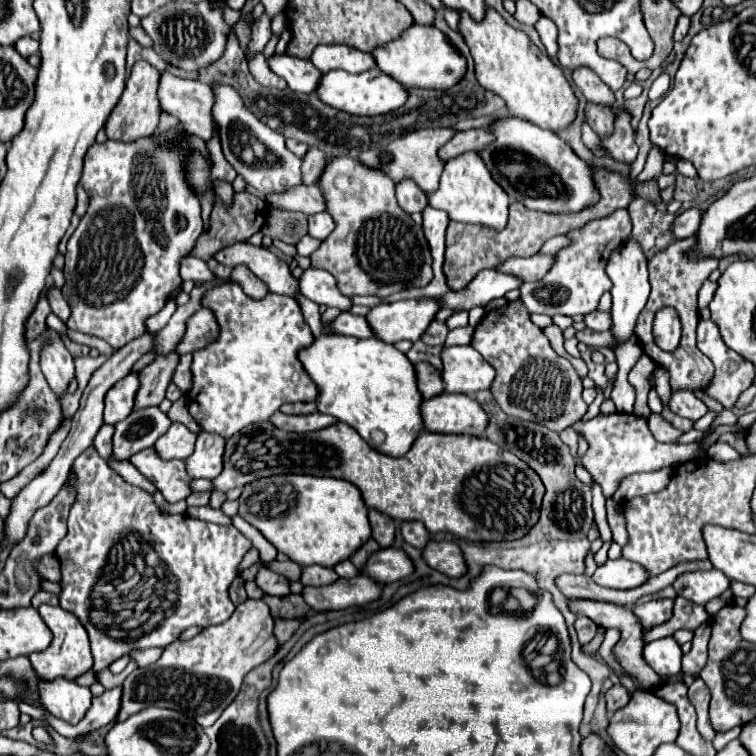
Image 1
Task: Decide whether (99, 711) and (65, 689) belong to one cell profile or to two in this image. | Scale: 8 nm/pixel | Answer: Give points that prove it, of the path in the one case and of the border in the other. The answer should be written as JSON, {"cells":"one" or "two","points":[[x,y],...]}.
{"cells":"two","points":[[56,720],[64,721],[71,725],[78,724],[91,707],[93,696]]}

